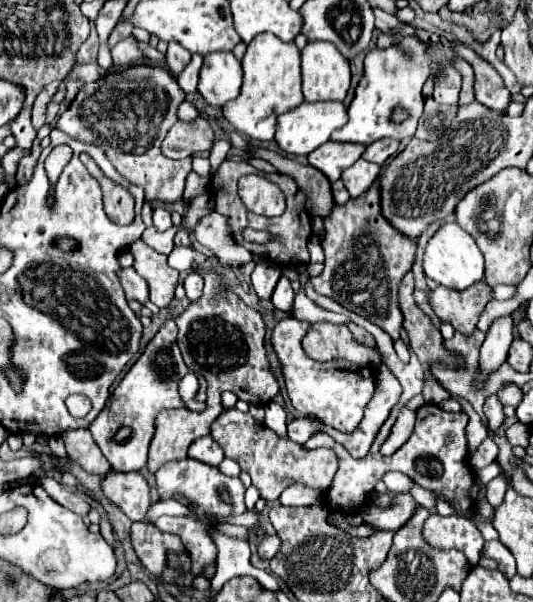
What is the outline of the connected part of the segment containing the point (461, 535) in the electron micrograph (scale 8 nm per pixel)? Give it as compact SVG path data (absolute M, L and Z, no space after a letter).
M466 517L464 519L430 519L424 523L424 531L428 531L428 529L430 529L430 539L428 539L428 535L424 535L424 539L432 547L436 547L436 549L462 549L462 553L468 555L470 565L478 565L484 539L470 519L466 519Z

